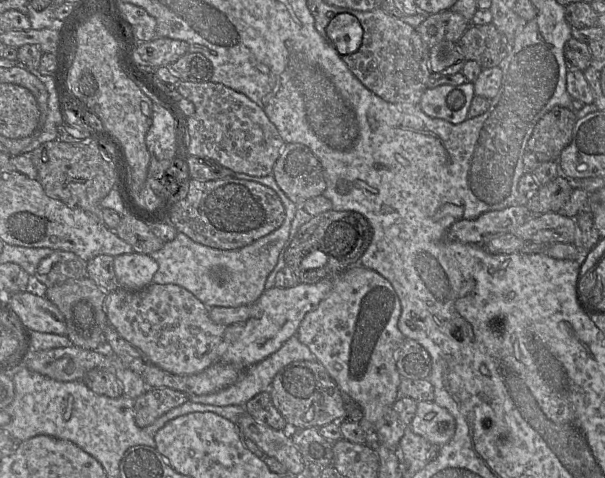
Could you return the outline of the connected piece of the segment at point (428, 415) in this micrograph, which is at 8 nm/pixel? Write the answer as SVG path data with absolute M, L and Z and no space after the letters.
M422 401L417 402L416 413L409 428L431 444L441 447L453 438L456 432L456 421L448 410L434 401Z

